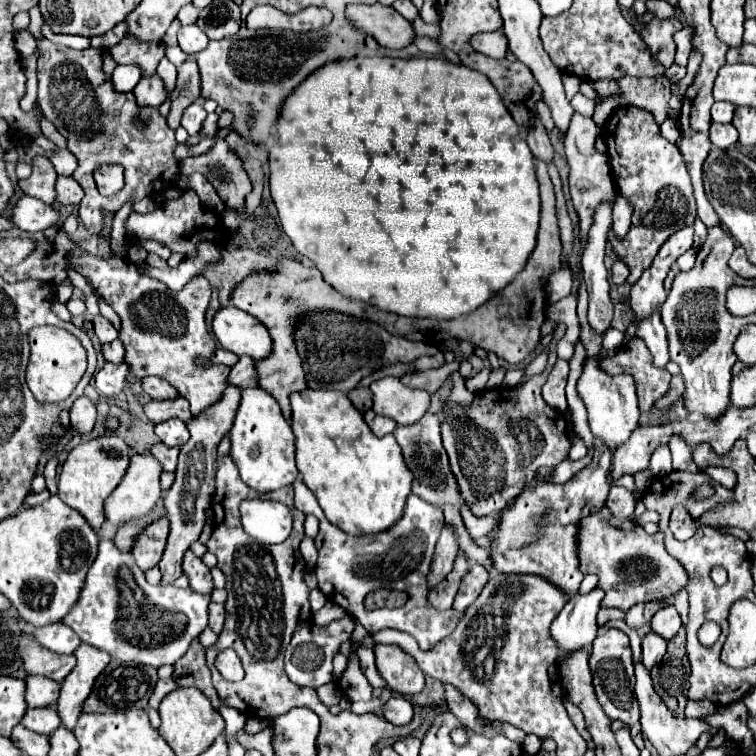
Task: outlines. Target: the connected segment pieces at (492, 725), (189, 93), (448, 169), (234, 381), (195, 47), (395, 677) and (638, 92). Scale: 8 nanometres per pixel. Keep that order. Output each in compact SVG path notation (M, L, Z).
M444 685L444 687L446 687L444 699L446 699L450 711L458 717L458 721L460 721L464 727L468 727L468 729L472 729L472 731L476 731L476 733L482 733L482 735L486 735L486 737L504 735L504 737L508 737L508 739L512 739L512 741L518 741L518 743L524 741L524 735L526 735L526 733L524 733L522 729L514 727L512 723L500 723L500 721L482 719L480 713L478 713L478 709L476 709L476 705L474 705L466 695L462 695L460 691L456 691L454 687L448 687L448 685Z
M190 57L178 67L178 83L176 89L172 91L170 115L166 117L168 127L176 131L180 127L180 117L184 109L198 99L200 99L200 71L198 71L198 63Z
M352 57L352 59L340 59L336 63L328 63L328 67L320 67L320 71L312 73L312 79L308 79L308 83L300 85L300 91L296 91L296 95L292 95L292 99L288 99L288 103L284 103L282 107L284 115L280 115L280 123L278 123L278 135L274 137L274 146L270 148L270 191L272 191L272 199L278 207L278 215L284 227L284 233L292 239L294 247L310 257L316 267L322 271L324 281L332 283L332 287L336 287L342 295L348 295L352 299L360 299L366 303L372 303L374 307L378 307L380 311L388 311L388 313L396 313L396 315L406 315L406 317L432 317L432 319L456 319L460 315L468 315L474 309L478 309L482 303L486 303L496 291L504 289L514 277L516 273L524 267L526 259L530 257L530 251L536 247L536 233L538 233L538 221L540 221L540 195L538 195L538 181L536 181L536 169L534 169L534 157L530 157L530 147L526 145L524 137L520 135L520 127L516 125L516 121L512 119L512 115L508 113L508 109L504 107L498 91L492 87L492 83L488 83L488 77L472 71L464 65L454 65L450 61L442 58L422 58L414 57L414 59L392 59L392 57Z
M248 355L240 357L240 361L232 367L228 375L228 383L246 389L246 387L256 387L256 369L254 369L254 359L248 359Z
M188 25L182 27L178 33L178 43L182 47L182 51L186 51L188 55L196 55L198 51L202 51L208 45L208 37L204 35L204 31L198 25Z
M374 645L376 667L386 685L400 695L414 695L424 689L424 673L416 659L398 645Z
M620 77L618 79L620 87L624 87L624 97L628 99L628 103L624 105L636 105L636 107L644 107L646 111L650 111L658 123L664 123L666 119L676 119L678 111L668 107L668 99L670 99L670 81L666 77L652 77L652 79L636 79L636 77Z

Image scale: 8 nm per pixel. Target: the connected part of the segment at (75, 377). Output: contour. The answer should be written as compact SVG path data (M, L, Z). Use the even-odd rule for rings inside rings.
M54 326L34 327L30 331L30 363L26 383L38 403L60 403L70 397L86 371L86 351L74 335Z

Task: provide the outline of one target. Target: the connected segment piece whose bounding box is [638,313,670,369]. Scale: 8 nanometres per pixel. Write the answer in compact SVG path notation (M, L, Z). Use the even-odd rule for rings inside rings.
M654 313L648 319L644 319L644 323L640 323L638 337L642 337L646 341L654 365L664 369L666 363L670 361L670 355L668 355L668 339L666 339L664 325L660 321L660 313Z

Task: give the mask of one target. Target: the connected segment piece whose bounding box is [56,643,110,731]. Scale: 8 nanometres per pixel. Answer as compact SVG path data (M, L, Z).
M82 643L74 651L74 655L76 655L78 663L72 669L72 675L68 675L68 679L62 683L60 699L58 699L58 705L56 705L56 711L62 719L62 725L68 731L74 731L78 715L82 713L82 703L88 699L96 677L110 663L108 653L104 653L96 647L88 647L86 643Z

